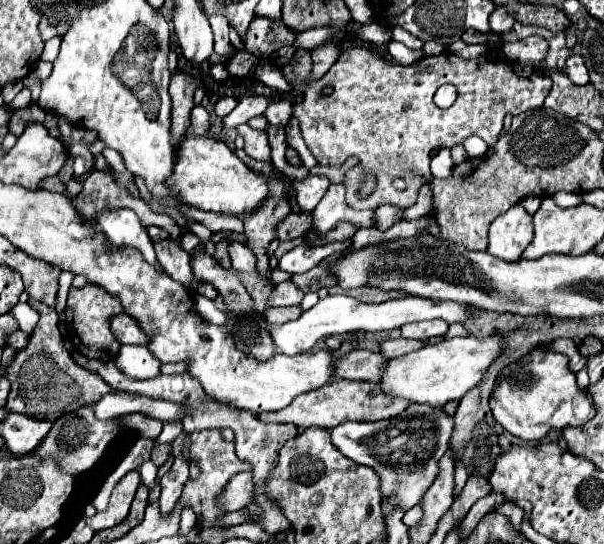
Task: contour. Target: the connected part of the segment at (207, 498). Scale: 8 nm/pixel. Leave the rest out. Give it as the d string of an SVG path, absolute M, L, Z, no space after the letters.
M203 430L203 432L193 432L191 434L191 458L195 458L201 466L201 476L193 482L187 482L185 484L185 490L183 490L183 504L185 506L191 506L197 514L197 526L201 528L211 528L213 526L213 520L223 516L221 510L217 510L213 506L213 500L215 496L219 494L219 490L227 484L227 480L235 474L235 472L243 472L243 470L249 470L249 464L241 462L237 456L235 456L235 450L229 442L223 442L221 434L217 430Z

